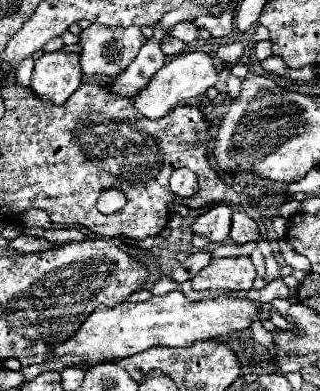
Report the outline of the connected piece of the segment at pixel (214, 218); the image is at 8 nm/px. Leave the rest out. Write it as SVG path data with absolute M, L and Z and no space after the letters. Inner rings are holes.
M219 204L219 206L211 208L209 212L205 212L203 216L199 216L191 224L191 230L195 234L207 236L211 242L223 242L229 238L231 214L233 214L233 210L227 204Z

